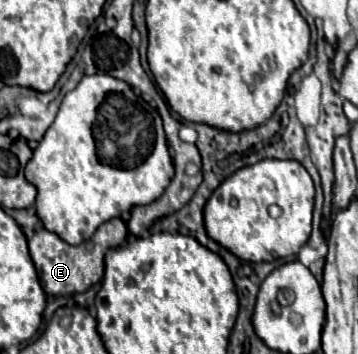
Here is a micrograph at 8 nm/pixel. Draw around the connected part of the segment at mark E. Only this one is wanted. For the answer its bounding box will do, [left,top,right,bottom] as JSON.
[28,218,128,296]

